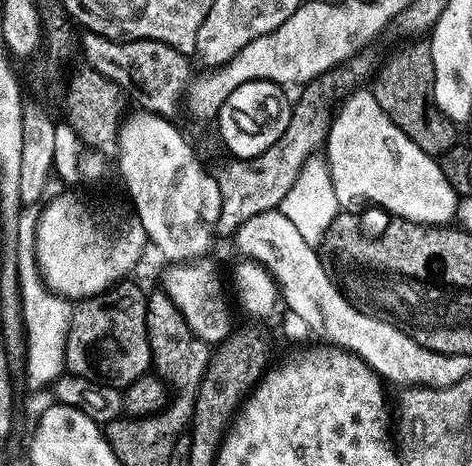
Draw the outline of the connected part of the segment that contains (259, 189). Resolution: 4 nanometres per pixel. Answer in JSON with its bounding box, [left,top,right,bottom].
[215,50,375,237]

